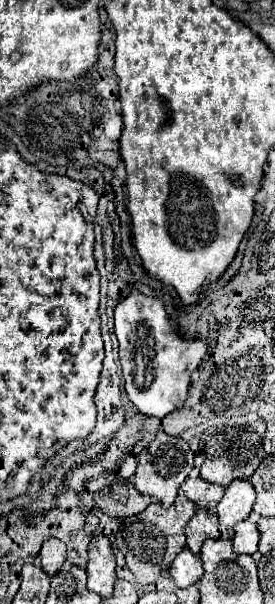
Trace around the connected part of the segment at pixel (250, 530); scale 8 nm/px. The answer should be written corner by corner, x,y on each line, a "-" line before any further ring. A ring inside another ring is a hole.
245,519
235,525
235,535
231,539
235,553
253,555
257,551
257,541
259,541
259,531
253,521

